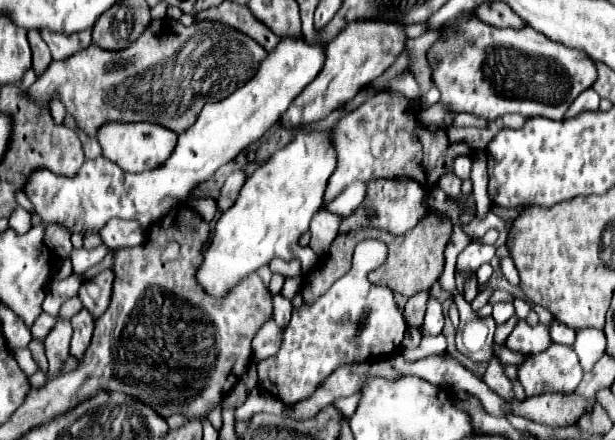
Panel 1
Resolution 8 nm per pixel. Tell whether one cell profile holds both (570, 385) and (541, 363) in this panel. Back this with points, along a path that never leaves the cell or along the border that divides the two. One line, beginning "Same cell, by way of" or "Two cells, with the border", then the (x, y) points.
Same cell, by way of (556, 377)

